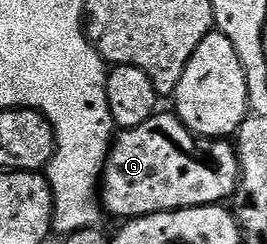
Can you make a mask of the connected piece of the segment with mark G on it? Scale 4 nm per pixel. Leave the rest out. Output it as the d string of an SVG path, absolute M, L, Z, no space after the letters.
M156 112L141 127L124 129L112 144L101 178L101 205L115 217L134 219L154 213L172 213L178 209L192 209L202 205L227 203L239 186L239 154L227 139L203 140L189 132L174 112Z

